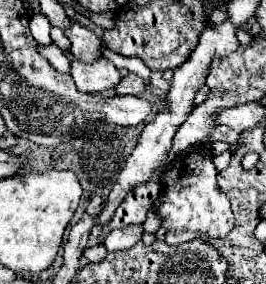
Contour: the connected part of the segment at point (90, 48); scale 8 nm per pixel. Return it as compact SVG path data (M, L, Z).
M70 22L70 26L64 30L66 38L70 40L70 52L80 60L80 62L96 62L102 54L100 54L100 40L98 36L88 30L86 26L78 24L78 22Z

